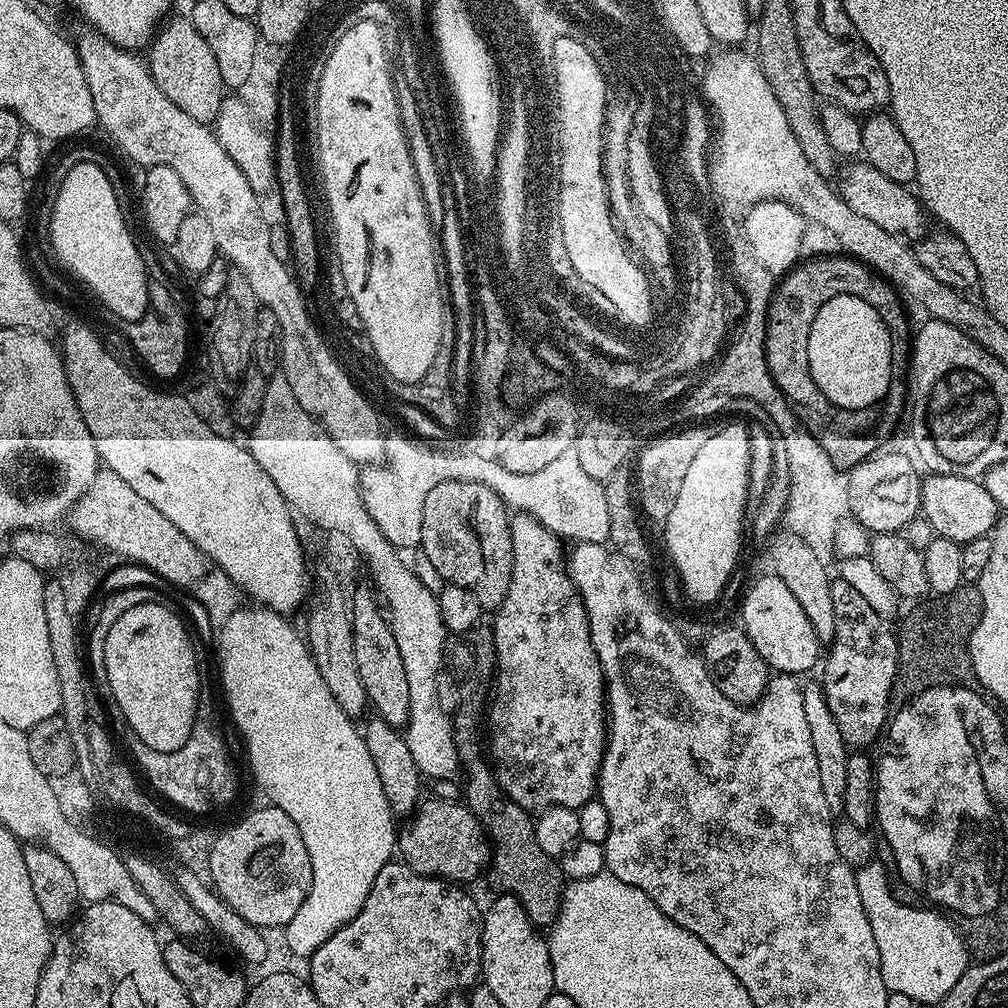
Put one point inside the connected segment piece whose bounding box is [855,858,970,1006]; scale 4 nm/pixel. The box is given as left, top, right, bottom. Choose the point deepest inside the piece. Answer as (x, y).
(921, 953)

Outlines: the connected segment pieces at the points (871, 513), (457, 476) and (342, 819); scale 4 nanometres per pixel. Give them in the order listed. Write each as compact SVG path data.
M884 452L863 460L847 473L849 486L850 515L869 532L903 533L910 521L920 516L922 490L921 473L916 473L917 465L911 455L903 456L900 452Z
M392 439L386 446L386 462L366 464L360 468L358 486L362 494L362 506L366 506L366 514L370 514L374 526L378 526L378 530L382 530L386 542L390 542L397 550L405 550L404 548L413 547L415 549L417 547L417 537L408 536L408 532L419 533L422 526L422 506L426 506L426 494L430 494L430 490L434 490L434 486L447 480L478 482L482 486L490 486L490 490L499 494L502 502L507 504L509 509L525 512L538 518L538 522L542 522L542 526L546 526L546 530L559 536L561 541L572 540L571 542L576 544L602 544L608 540L610 530L604 497L601 496L600 488L597 488L596 484L593 484L592 480L589 480L588 476L584 474L583 469L579 468L578 454L574 450L566 454L558 454L558 458L554 458L554 462L550 462L542 470L537 470L535 474L514 474L503 468L491 455L485 456L480 452L469 456L466 454L433 454L410 443Z
M241 606L235 612L230 614L230 618L218 629L218 640L220 636L220 680L224 683L224 696L228 699L228 708L232 711L232 720L236 723L238 731L244 735L244 740L248 743L248 764L252 767L252 776L256 779L256 784L264 788L264 792L269 796L271 807L280 808L298 826L302 834L302 842L306 842L306 850L310 854L312 863L312 881L310 890L298 906L298 914L290 918L290 922L285 924L282 929L284 940L288 943L288 948L296 956L303 958L312 957L335 932L346 922L350 922L362 910L366 898L370 894L370 886L374 886L374 878L378 878L378 870L386 866L393 859L394 853L398 848L398 824L394 819L394 813L390 802L382 788L382 778L378 778L378 766L374 766L374 758L370 758L370 750L366 750L361 729L354 725L353 717L348 716L342 706L334 700L334 694L330 692L330 686L322 680L322 674L318 672L318 666L312 657L312 650L302 639L302 632L291 624L289 617L282 612L275 612L273 608L267 606L252 606L256 608L247 608Z

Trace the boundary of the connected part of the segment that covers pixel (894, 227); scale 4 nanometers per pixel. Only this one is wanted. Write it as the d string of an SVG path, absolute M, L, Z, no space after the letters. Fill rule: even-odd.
M865 160L853 161L842 174L842 186L839 185L838 191L841 199L856 214L867 218L870 222L877 223L878 226L890 233L903 236L905 239L921 239L926 232L924 226L925 209L917 195L907 186L894 182L887 178L886 174L874 168Z

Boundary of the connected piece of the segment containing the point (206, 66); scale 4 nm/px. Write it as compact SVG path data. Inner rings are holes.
M165 19L146 49L149 74L174 105L184 110L190 118L211 125L220 117L226 99L226 85L222 78L222 70L218 70L214 50L206 46L206 38L202 38L202 34L192 24L191 19L172 19Z

